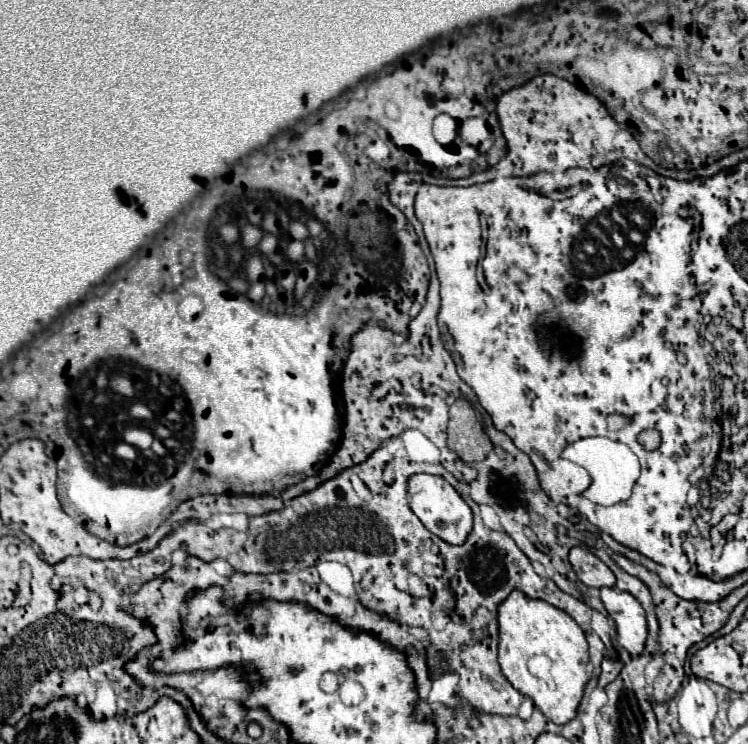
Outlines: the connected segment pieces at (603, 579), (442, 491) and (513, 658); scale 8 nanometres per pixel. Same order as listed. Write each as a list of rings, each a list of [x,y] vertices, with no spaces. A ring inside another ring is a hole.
[[[576,546],[570,550],[570,564],[576,572],[576,576],[590,588],[604,588],[604,586],[614,586],[616,578],[612,570],[594,554],[588,550]]]
[[[412,474],[408,480],[408,494],[412,512],[432,534],[450,544],[462,544],[466,540],[472,530],[472,510],[444,478],[432,474]]]
[[[512,590],[512,594],[498,606],[498,626],[498,662],[502,666],[502,674],[518,692],[530,696],[546,718],[556,724],[570,722],[576,716],[584,686],[588,682],[588,642],[576,620],[570,614],[564,614],[564,610],[556,610],[556,606],[544,600],[528,598],[526,594],[520,594],[520,590]],[[536,654],[550,656],[554,664],[554,690],[548,688],[544,680],[532,676],[526,668],[528,658]]]

